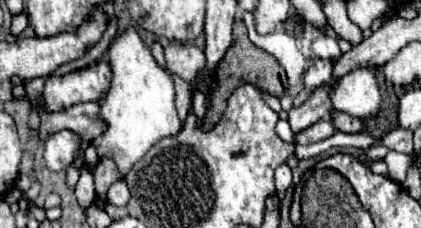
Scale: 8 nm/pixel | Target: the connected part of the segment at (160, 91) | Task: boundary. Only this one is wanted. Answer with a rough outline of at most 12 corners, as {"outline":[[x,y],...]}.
{"outline":[[135,29],[109,51],[99,159],[121,179],[109,203],[129,203],[127,173],[177,135],[173,79]]}

